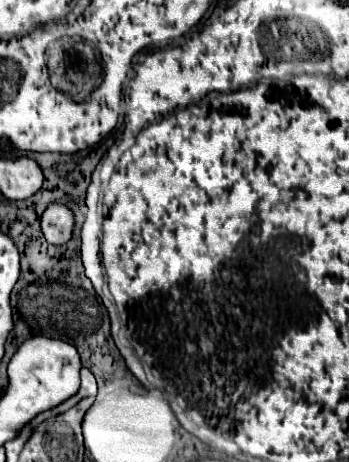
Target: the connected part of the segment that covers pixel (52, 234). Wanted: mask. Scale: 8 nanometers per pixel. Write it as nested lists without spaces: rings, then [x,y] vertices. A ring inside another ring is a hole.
[[[50,204],[40,216],[40,228],[48,244],[66,244],[72,236],[74,214],[64,204]]]

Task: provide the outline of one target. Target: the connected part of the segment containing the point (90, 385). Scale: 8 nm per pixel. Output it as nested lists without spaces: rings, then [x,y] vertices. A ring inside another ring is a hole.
[[[82,368],[80,370],[80,376],[82,376],[82,386],[80,386],[80,390],[70,398],[70,400],[66,400],[64,402],[64,410],[70,406],[74,406],[76,402],[80,402],[82,398],[86,398],[86,396],[96,396],[96,380],[94,380],[94,376],[92,376],[92,372],[88,370],[88,368]]]

